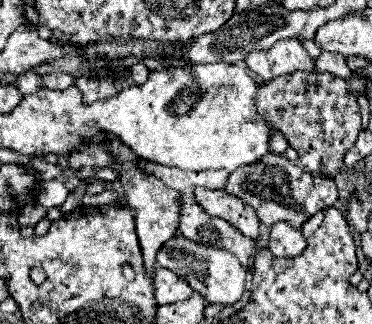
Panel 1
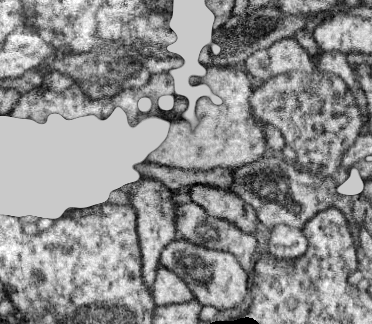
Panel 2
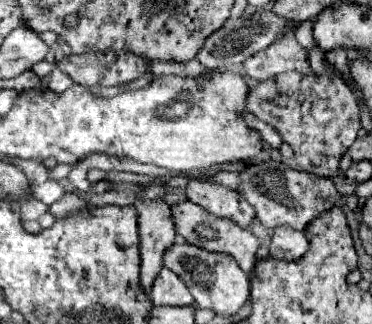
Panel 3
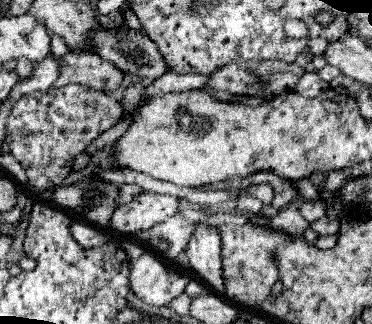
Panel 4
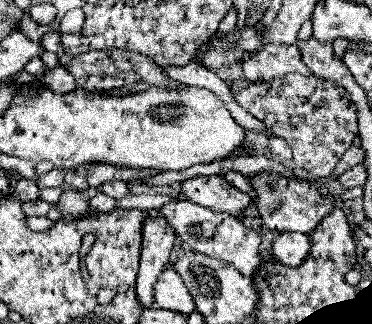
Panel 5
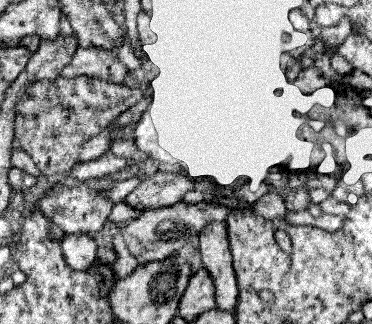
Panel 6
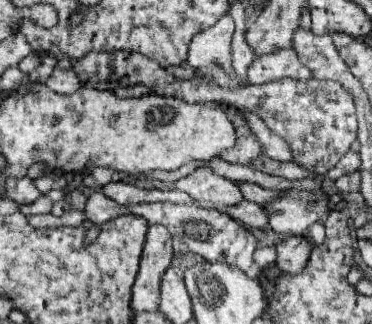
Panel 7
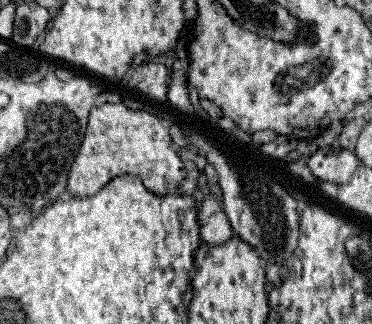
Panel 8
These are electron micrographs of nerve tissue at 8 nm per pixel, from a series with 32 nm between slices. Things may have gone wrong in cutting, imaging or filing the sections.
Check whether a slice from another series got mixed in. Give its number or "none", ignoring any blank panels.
8

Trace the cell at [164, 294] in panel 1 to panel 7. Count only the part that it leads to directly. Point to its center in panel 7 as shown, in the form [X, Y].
[175, 304]

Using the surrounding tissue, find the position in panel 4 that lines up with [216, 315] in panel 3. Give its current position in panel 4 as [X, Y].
[164, 301]

